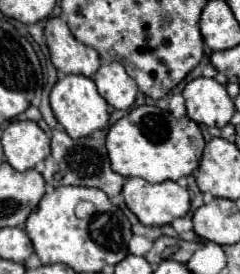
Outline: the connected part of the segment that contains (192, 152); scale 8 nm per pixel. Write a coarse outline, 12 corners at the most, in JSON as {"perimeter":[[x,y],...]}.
{"perimeter":[[135,107],[107,133],[113,171],[149,183],[199,167],[187,115]]}

